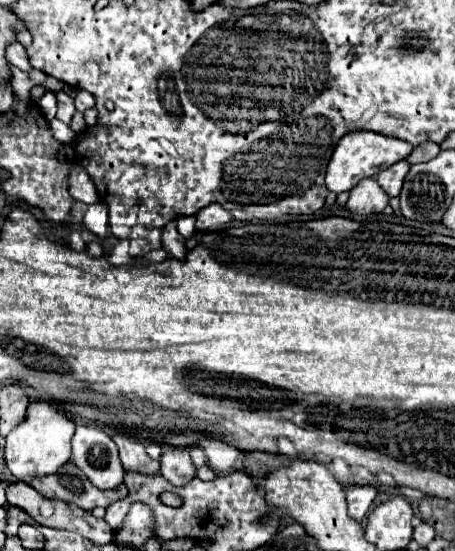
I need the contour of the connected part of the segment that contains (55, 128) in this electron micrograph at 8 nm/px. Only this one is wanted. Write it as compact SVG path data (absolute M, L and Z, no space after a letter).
M57 118L51 120L49 126L53 136L60 143L68 144L75 139L76 133L70 128L70 126L65 125L65 123L59 121Z

